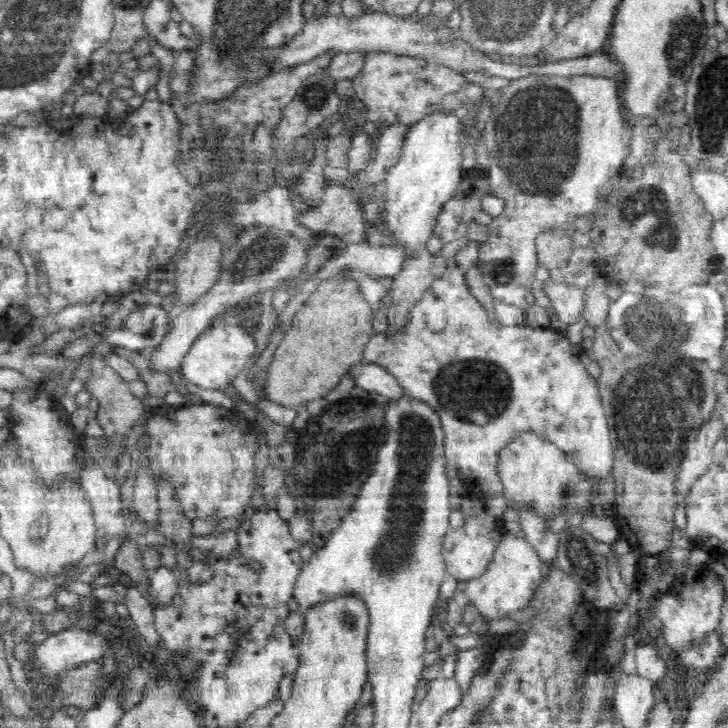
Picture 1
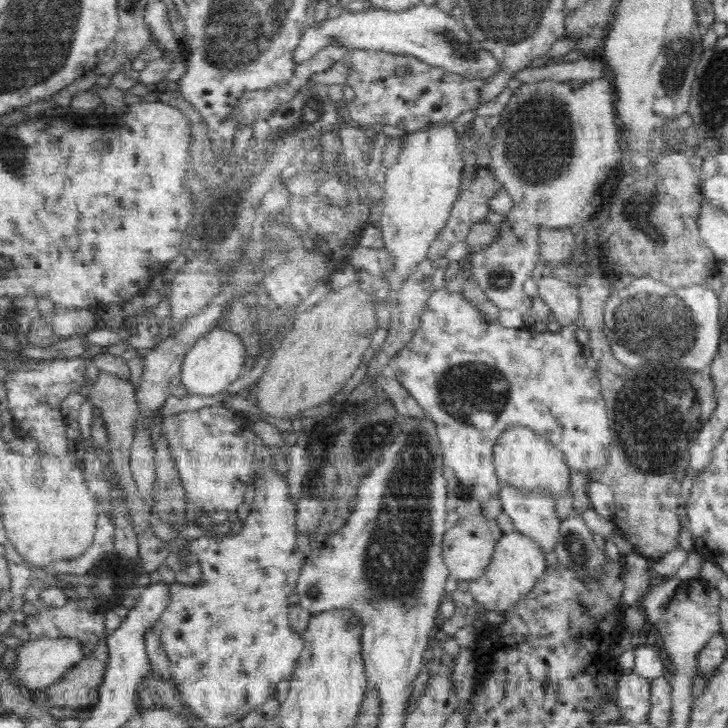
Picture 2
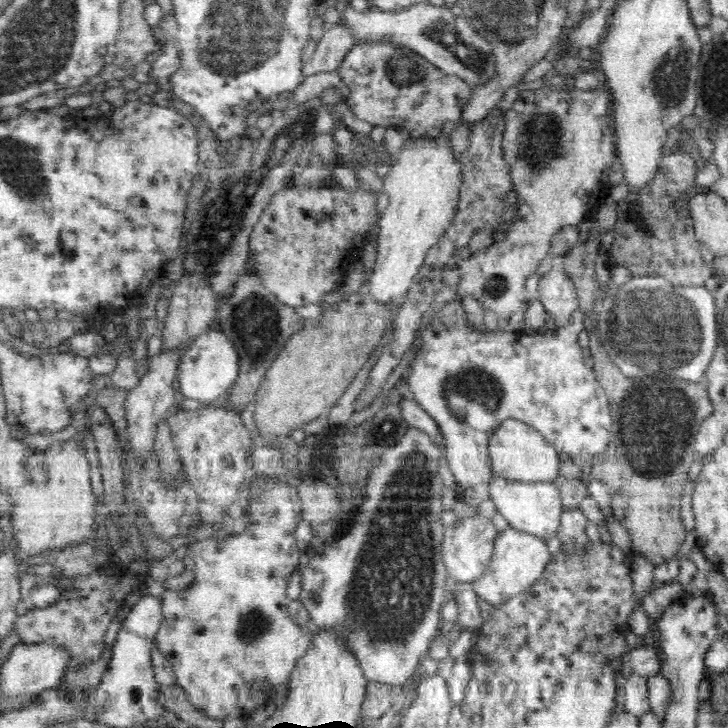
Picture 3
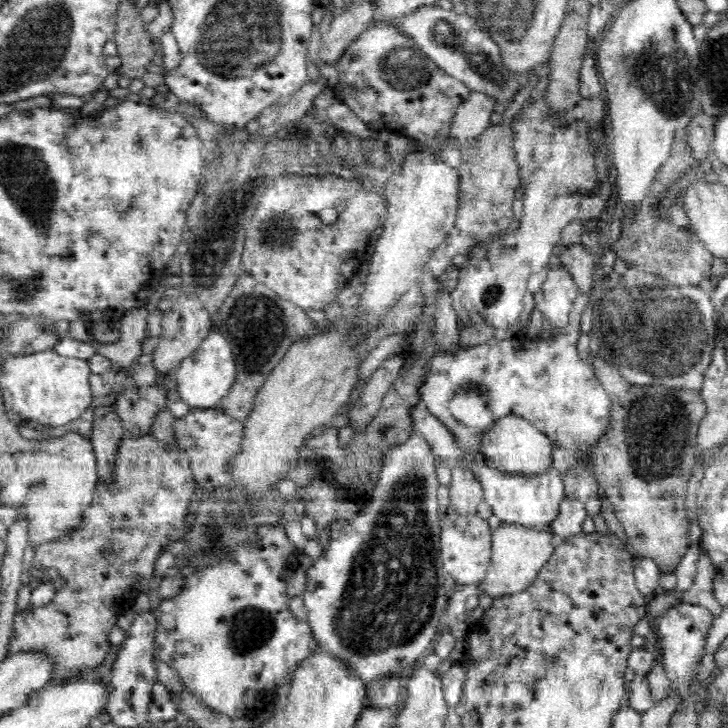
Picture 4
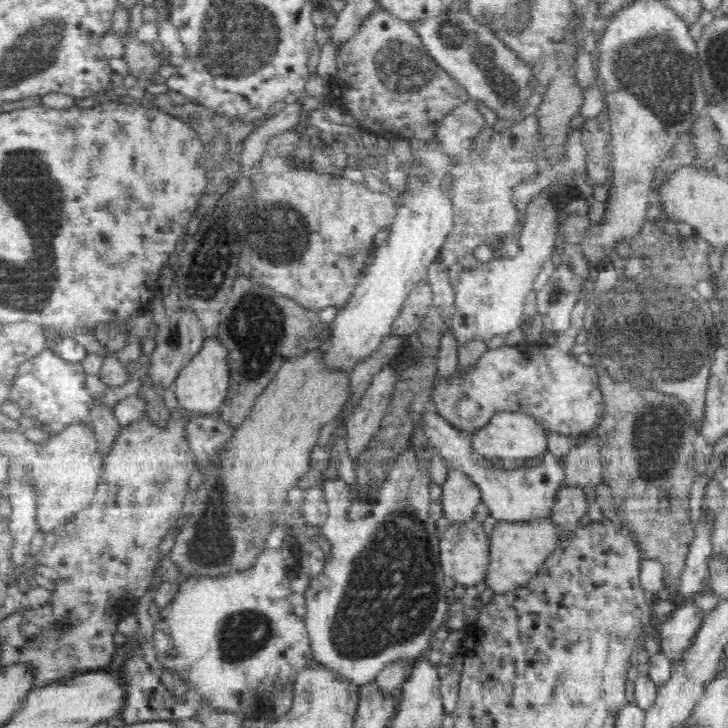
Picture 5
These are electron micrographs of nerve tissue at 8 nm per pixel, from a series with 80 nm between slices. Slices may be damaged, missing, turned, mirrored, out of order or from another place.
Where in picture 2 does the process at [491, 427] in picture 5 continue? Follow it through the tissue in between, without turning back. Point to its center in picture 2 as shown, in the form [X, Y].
[523, 459]

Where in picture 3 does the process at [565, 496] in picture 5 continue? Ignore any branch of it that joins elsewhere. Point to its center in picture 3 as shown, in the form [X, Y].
[572, 534]

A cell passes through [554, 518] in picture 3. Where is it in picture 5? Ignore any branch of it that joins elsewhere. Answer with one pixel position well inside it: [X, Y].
[516, 495]

